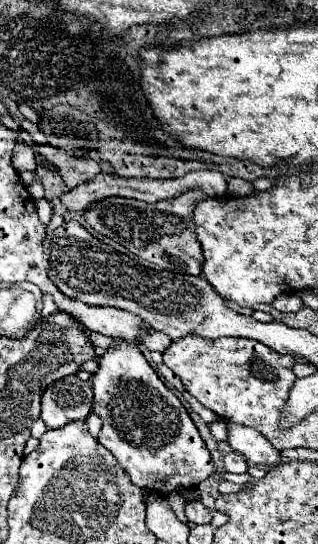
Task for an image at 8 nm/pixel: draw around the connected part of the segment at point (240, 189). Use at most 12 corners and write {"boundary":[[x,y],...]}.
{"boundary":[[242,178],[228,182],[230,196],[250,196],[256,188]]}

